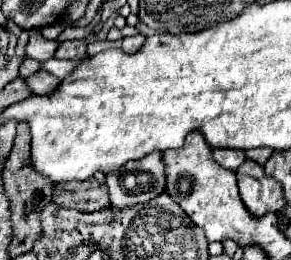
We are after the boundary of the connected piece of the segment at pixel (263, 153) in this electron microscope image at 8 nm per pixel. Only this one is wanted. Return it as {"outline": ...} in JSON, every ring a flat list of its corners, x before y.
{"outline":[[254,148,254,150,246,150,246,156,248,156,250,160,256,160,258,164,264,164,264,162,270,158,272,152,274,152,272,148]]}

